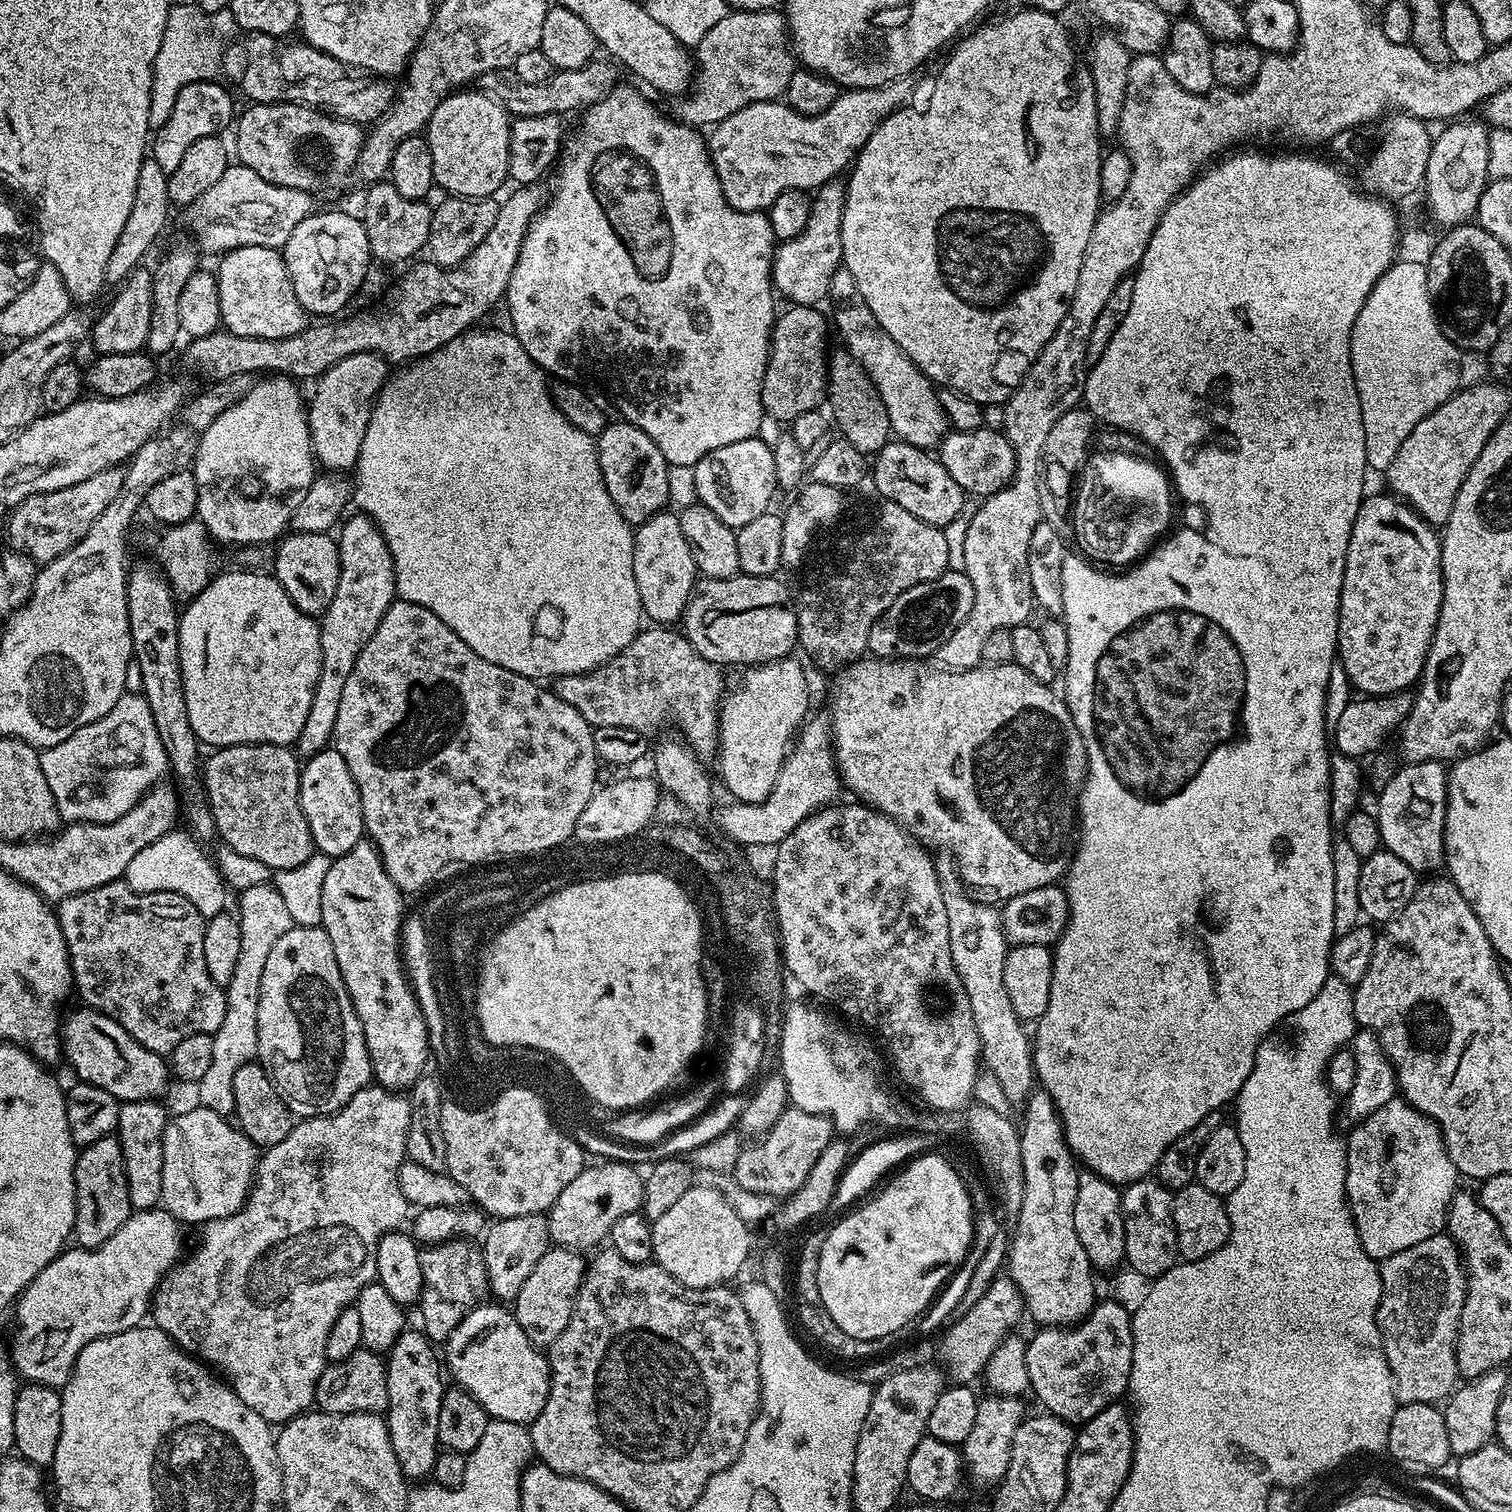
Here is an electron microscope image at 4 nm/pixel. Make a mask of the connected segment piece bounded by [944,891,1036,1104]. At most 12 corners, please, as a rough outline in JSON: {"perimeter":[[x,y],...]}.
{"perimeter":[[944,898],[950,954],[1008,1102],[1034,1090],[1029,1033],[1003,985],[1002,916]]}

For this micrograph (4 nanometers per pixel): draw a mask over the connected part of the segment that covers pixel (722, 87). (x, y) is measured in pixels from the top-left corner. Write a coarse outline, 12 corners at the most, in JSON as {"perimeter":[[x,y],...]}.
{"perimeter":[[729,11],[694,46],[675,115],[697,130],[783,97],[783,11]]}

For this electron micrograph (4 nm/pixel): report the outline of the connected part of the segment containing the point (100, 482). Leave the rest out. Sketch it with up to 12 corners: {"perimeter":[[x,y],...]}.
{"perimeter":[[115,467],[27,496],[8,536],[38,564],[72,549],[119,494]]}

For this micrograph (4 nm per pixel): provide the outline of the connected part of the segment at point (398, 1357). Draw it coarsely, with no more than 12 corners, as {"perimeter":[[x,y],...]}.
{"perimeter":[[423,1331],[386,1356],[390,1446],[405,1480],[431,1477],[446,1381]]}

